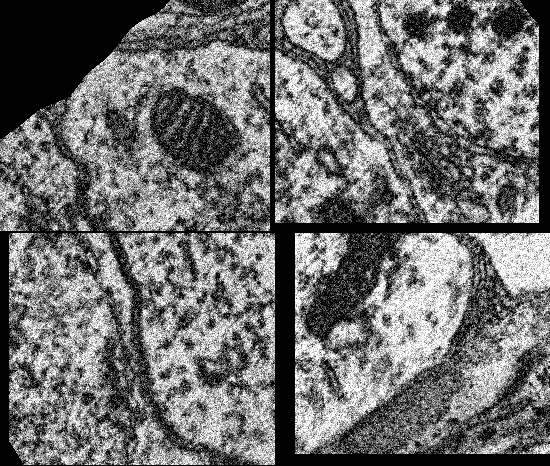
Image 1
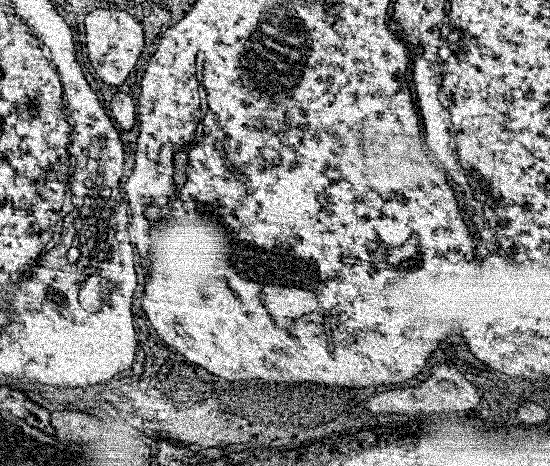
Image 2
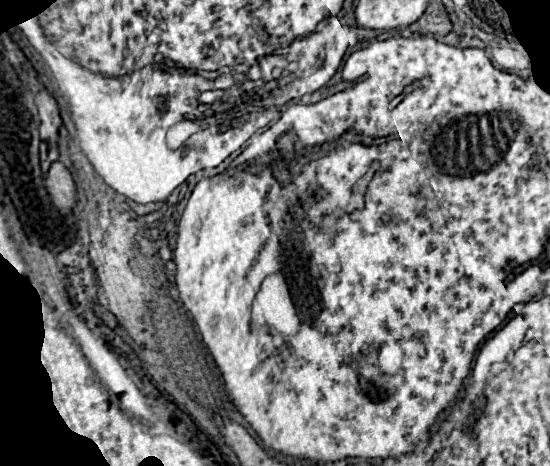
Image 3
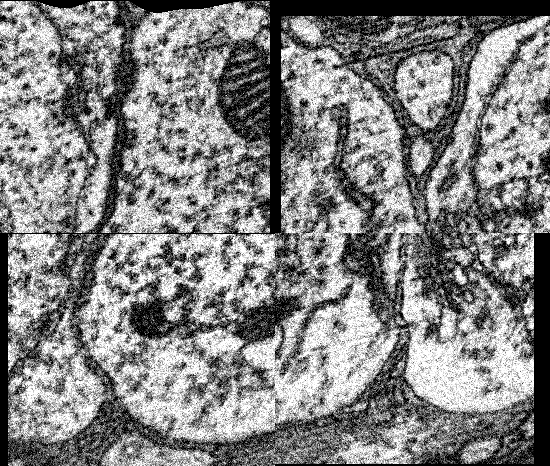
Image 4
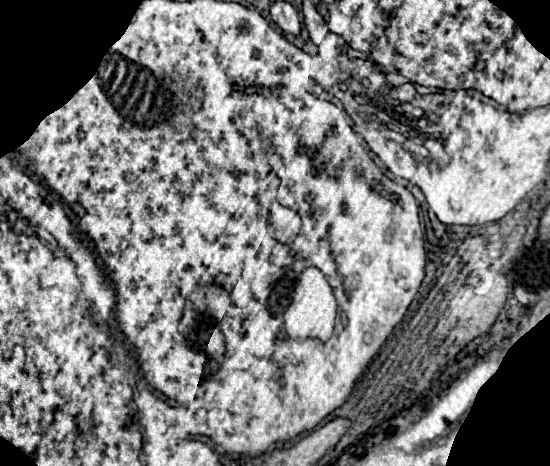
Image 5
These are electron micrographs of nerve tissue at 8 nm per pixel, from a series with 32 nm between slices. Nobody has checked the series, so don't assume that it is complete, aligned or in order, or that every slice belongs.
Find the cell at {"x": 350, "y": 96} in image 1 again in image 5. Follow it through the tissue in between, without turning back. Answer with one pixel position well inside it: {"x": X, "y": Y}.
{"x": 286, "y": 18}

